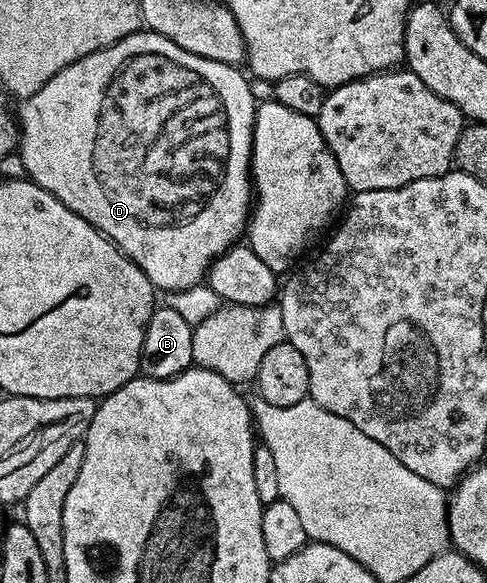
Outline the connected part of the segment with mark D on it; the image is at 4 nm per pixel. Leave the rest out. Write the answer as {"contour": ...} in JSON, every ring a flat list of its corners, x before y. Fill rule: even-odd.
{"contour":[[141,28,89,56,81,56,73,64,61,68,41,92,22,99,18,103,17,125,19,140,17,143,17,160,25,164,25,172,30,181,36,182,45,192,49,192,69,212,77,212,93,228,101,231,116,248,119,249,155,286,156,291,166,292,193,288,206,279,207,271,215,259,220,258,230,246,240,241,246,231,251,207,253,205,253,183,251,180,251,145,253,144,253,124,257,97,247,83,248,75,239,66,230,66,217,60,205,60,205,56,193,56,165,40,157,32]]}

